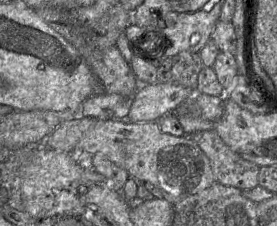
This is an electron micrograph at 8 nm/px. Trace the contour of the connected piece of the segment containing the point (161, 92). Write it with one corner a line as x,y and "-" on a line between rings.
171,83
142,84
133,96
126,120
132,123
158,121
192,96
196,90

